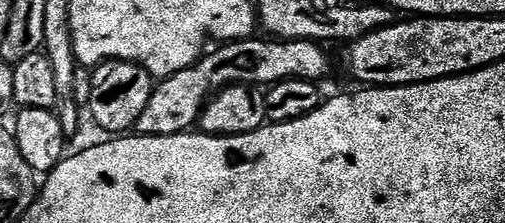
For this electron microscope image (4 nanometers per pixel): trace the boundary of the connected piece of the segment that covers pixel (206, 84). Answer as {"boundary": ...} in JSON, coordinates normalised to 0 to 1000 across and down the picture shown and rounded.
{"boundary":[[[503,161],[481,170],[473,188],[448,188],[428,215],[432,224],[416,220],[392,260],[384,296],[370,300],[362,323],[347,323],[335,350],[321,350],[305,381],[299,448],[291,448],[291,484],[283,484],[283,520],[275,520],[267,570],[273,605],[305,619],[380,587],[396,552],[406,462],[451,386],[531,395],[578,350],[634,372],[636,350],[651,332],[646,211],[626,179],[527,179]]]}

